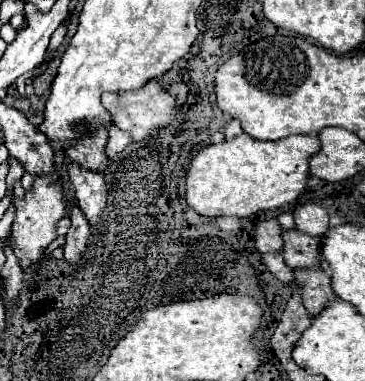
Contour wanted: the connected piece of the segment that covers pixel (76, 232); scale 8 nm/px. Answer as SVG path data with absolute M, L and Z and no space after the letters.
M71 206L69 218L71 218L71 228L67 232L67 244L65 244L63 252L65 252L65 260L75 268L81 264L81 260L85 256L91 228L89 228L87 218L83 216L83 212L77 206Z

